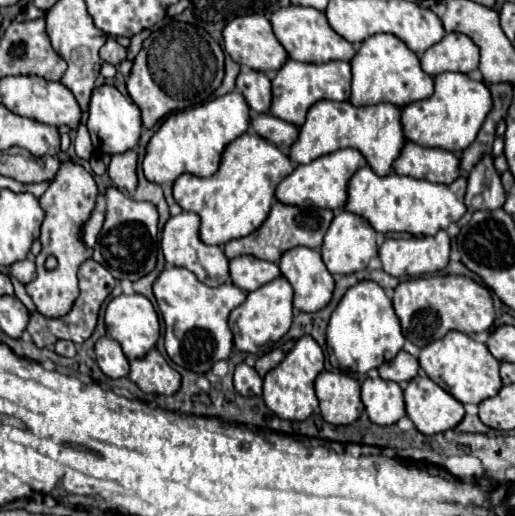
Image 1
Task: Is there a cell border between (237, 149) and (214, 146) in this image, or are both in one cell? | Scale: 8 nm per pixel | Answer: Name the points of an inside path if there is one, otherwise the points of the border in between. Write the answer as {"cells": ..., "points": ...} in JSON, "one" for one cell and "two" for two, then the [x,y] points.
{"cells":"two","points":[[173,183],[182,174],[193,174],[199,177],[208,177],[215,174],[218,171],[224,148],[250,128]]}

